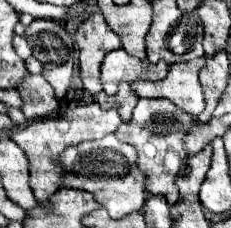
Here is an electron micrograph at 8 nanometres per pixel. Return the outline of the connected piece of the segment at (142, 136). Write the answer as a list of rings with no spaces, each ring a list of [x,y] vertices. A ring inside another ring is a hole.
[[[138,100],[138,106],[134,108],[134,116],[128,124],[120,124],[114,132],[120,142],[126,142],[136,148],[138,152],[138,168],[146,174],[146,190],[150,194],[162,194],[168,204],[178,202],[178,186],[176,178],[182,168],[186,168],[186,150],[182,146],[182,138],[186,136],[188,128],[192,128],[194,118],[190,114],[184,114],[176,104],[170,104],[168,100]]]

